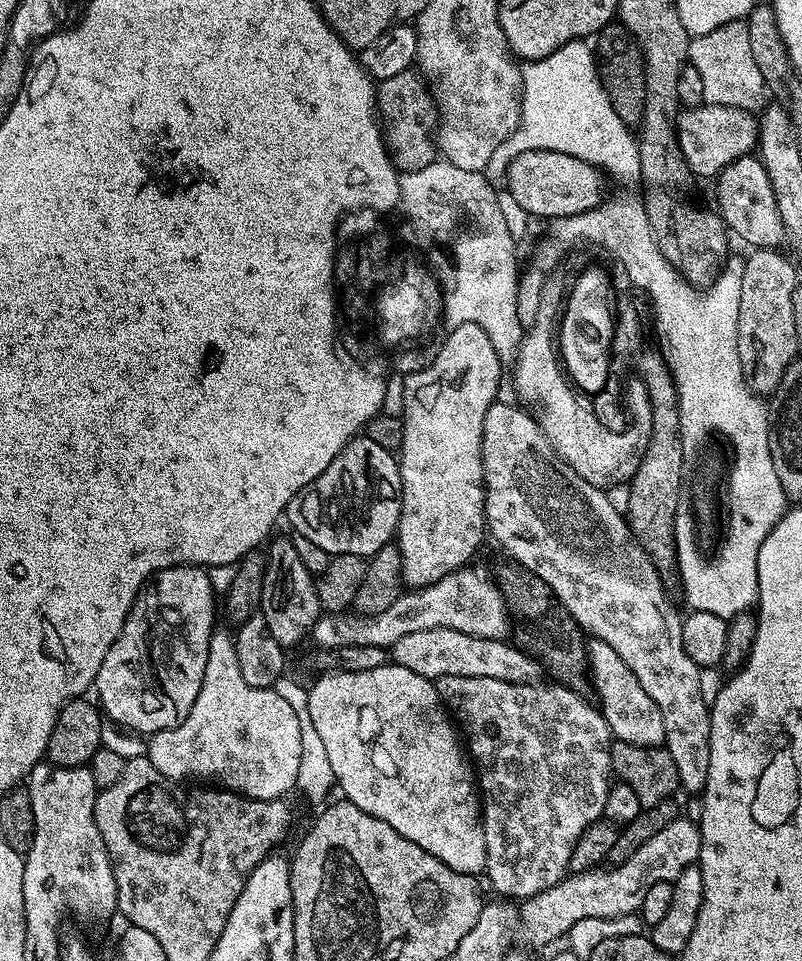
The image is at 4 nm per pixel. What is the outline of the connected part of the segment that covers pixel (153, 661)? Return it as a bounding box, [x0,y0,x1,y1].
[94,564,218,734]

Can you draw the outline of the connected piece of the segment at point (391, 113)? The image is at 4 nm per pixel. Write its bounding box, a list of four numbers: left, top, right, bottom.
[376,70,430,174]

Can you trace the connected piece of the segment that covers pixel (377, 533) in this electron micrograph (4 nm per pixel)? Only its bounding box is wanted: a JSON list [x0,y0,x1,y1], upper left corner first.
[286,434,400,558]

